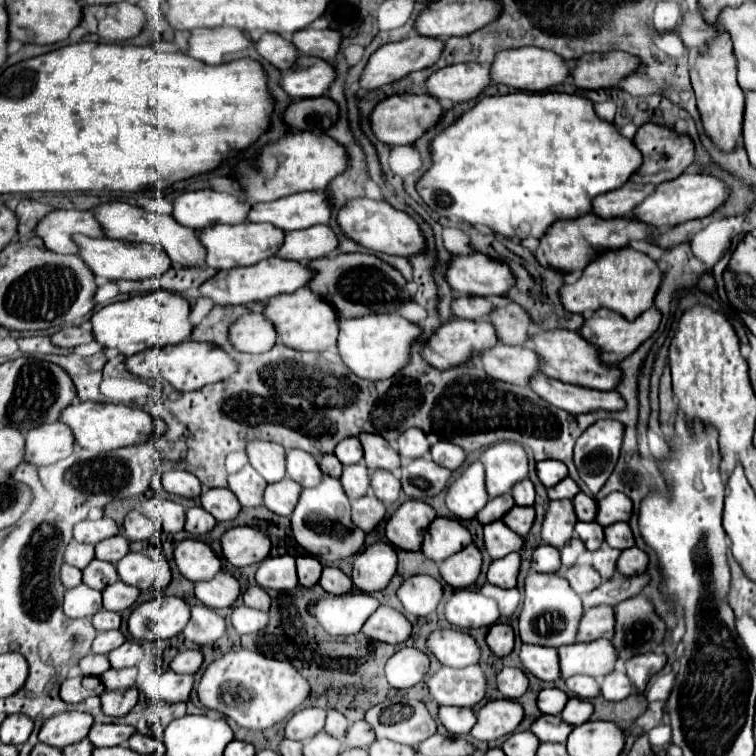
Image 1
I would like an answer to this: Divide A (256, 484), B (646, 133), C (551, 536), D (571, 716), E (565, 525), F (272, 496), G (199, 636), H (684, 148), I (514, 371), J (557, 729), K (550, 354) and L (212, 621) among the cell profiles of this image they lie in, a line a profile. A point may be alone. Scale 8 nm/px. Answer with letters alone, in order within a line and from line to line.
A
B H
C E
D
F
G L
I
J
K

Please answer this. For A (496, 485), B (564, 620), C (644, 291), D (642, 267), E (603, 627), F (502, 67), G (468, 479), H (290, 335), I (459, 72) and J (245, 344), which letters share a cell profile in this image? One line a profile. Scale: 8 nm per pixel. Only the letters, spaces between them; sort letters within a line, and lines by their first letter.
A
B
C D
E
F
G
H
I
J

